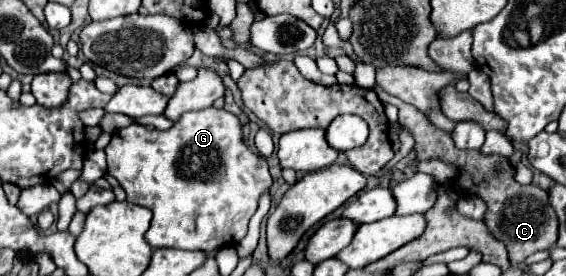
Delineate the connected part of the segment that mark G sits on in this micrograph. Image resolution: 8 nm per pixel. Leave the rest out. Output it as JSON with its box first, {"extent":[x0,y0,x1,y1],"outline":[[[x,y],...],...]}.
{"extent":[105,109,273,253],"outline":[[[203,109],[185,113],[169,131],[145,129],[137,123],[113,133],[111,143],[105,147],[107,173],[113,175],[127,193],[129,203],[143,205],[153,211],[151,227],[145,241],[153,249],[173,247],[187,251],[215,253],[221,245],[235,245],[247,235],[247,225],[257,211],[259,199],[273,185],[267,161],[251,151],[243,141],[239,119],[225,109]]]}

